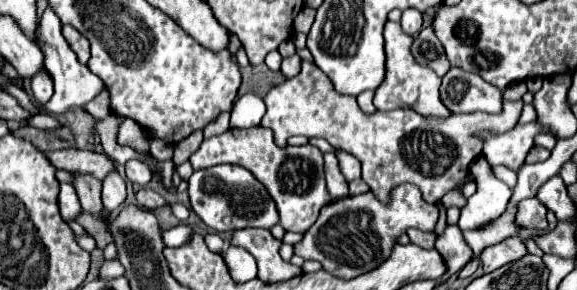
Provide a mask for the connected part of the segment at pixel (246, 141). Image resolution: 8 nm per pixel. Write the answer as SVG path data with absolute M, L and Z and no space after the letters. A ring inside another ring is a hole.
M262 126L248 130L230 128L222 136L204 140L198 152L190 156L190 164L194 170L212 168L218 164L238 164L248 168L274 196L280 212L280 226L288 232L304 234L318 220L320 210L332 202L326 188L322 152L312 144L280 148L274 144L272 132L268 132Z

